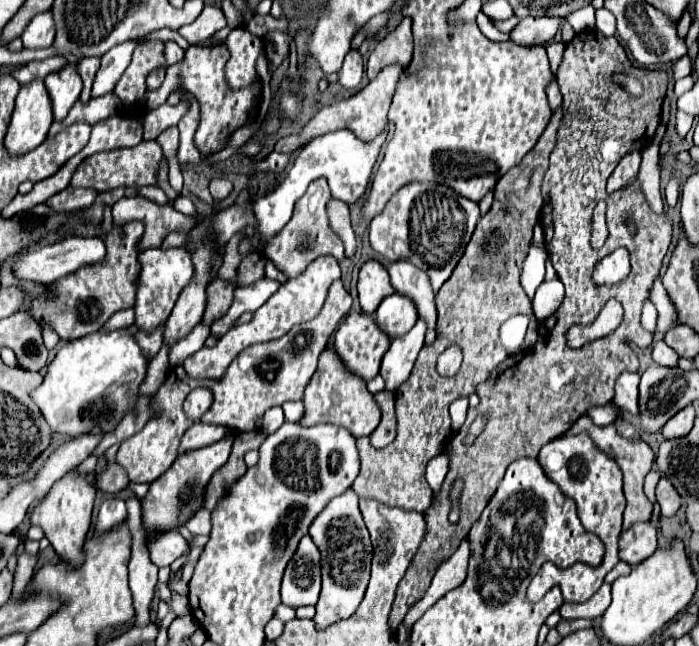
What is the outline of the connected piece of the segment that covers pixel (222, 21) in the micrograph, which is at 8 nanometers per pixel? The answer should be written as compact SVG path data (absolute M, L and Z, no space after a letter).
M205 6L200 16L192 24L182 26L178 30L178 34L184 36L190 44L198 44L198 42L210 38L214 32L218 32L220 28L224 28L226 25L226 18L220 8Z

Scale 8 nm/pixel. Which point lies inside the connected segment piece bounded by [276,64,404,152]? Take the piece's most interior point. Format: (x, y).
(364, 113)

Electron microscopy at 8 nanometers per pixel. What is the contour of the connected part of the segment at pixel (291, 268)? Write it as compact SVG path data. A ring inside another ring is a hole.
M318 178L316 182L312 182L306 190L306 194L302 196L300 202L296 202L294 214L290 218L290 222L284 226L284 230L280 230L280 234L276 234L276 238L272 238L266 248L264 254L276 264L276 268L288 278L298 276L314 258L322 256L322 254L332 254L338 260L342 260L344 256L344 244L342 240L334 234L334 230L328 224L328 216L326 216L326 202L330 200L330 188L328 182L324 182L324 178Z

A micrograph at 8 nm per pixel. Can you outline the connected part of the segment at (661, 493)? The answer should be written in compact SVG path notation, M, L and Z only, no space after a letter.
M660 478L658 486L656 486L656 498L662 508L662 516L674 516L678 512L680 494L676 492L676 488L672 486L672 482L668 478Z

